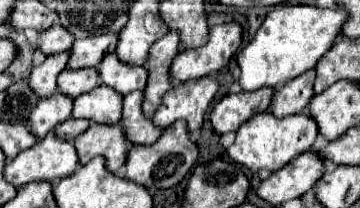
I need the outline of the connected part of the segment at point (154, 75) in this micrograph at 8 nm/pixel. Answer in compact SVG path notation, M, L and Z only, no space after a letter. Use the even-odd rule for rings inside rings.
M168 31L160 41L156 41L148 51L148 83L144 87L142 111L146 117L152 117L156 107L160 105L162 95L172 89L172 79L168 75L168 67L172 59L178 55L178 35Z

